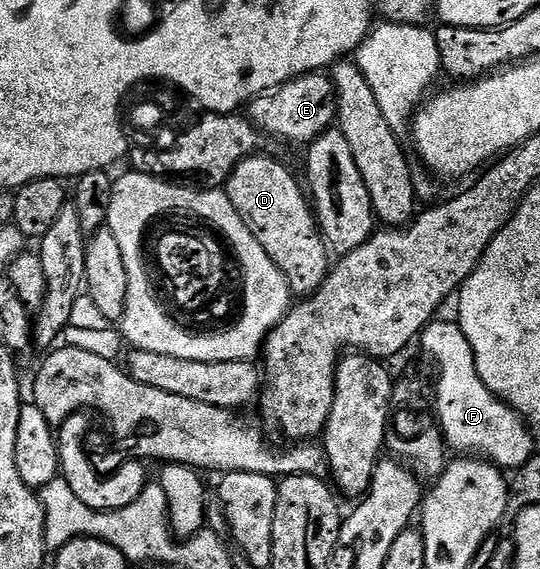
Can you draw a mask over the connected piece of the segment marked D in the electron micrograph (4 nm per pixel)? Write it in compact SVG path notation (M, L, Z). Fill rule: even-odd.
M252 157L235 166L235 172L228 177L225 184L227 196L229 201L233 201L233 209L237 209L237 213L245 221L245 225L251 230L253 237L257 237L261 249L265 249L265 253L269 253L269 257L275 262L277 269L281 269L292 292L299 297L310 297L327 280L329 248L323 238L323 232L319 230L312 204L301 183L301 188L299 188L298 181L277 160L259 158Z

